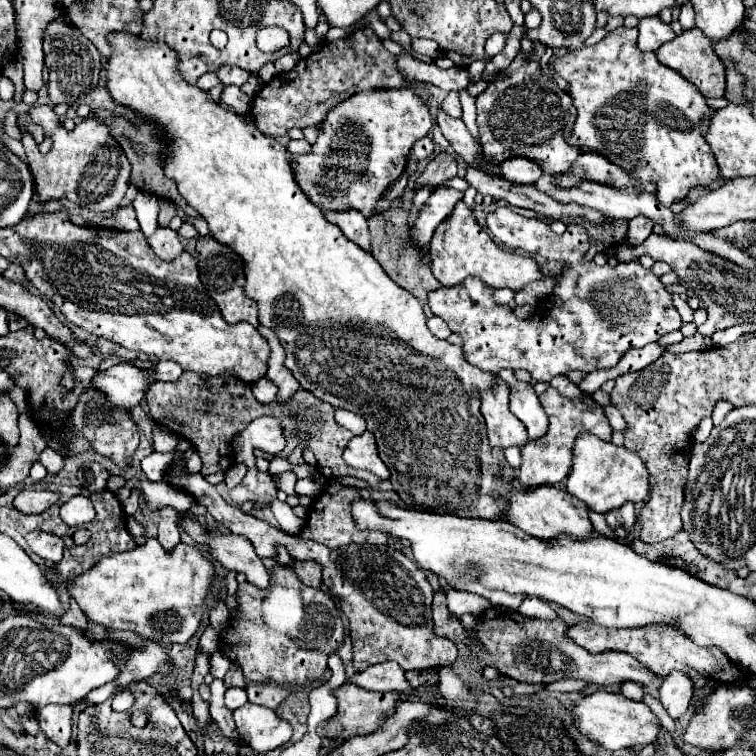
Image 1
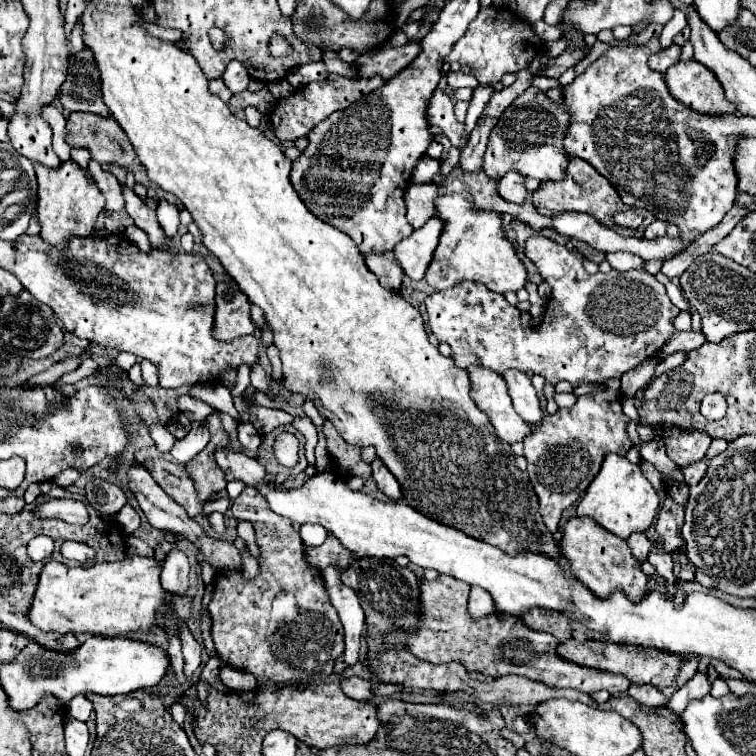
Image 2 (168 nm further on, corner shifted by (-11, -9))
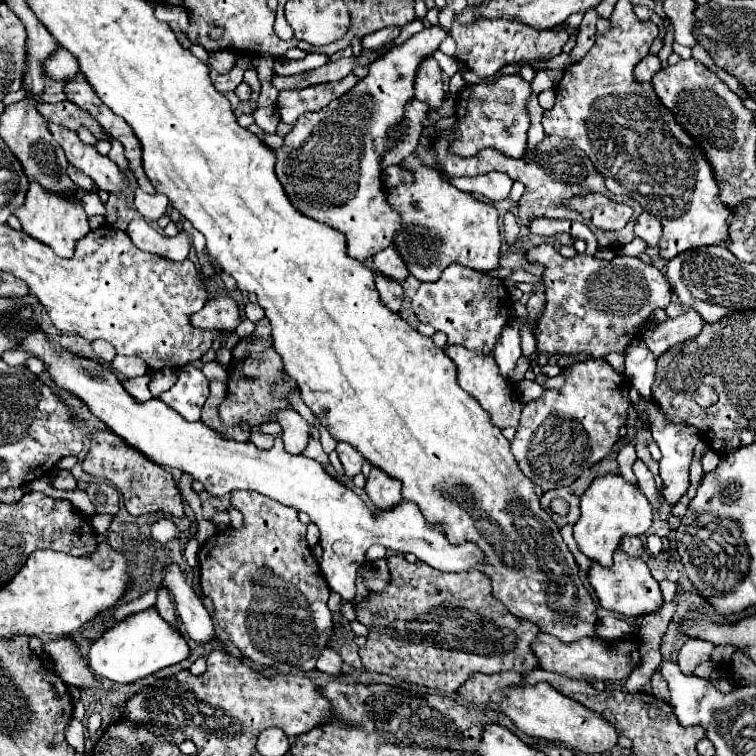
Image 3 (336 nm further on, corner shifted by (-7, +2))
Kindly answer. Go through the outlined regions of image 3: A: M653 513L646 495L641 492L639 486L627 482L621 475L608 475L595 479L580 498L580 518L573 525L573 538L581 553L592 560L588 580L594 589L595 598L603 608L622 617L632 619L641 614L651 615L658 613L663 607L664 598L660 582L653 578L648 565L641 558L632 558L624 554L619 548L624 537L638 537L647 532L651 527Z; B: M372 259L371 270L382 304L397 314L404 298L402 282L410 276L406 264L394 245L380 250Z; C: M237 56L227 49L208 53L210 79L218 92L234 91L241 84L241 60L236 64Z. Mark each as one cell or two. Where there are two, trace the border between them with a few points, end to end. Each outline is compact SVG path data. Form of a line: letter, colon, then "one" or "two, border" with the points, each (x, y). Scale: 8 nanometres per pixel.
A: two, border (618, 547), (613, 553), (610, 566), (604, 567), (599, 563), (592, 562)
B: two, border (374, 275), (384, 275), (401, 283)
C: two, border (236, 65), (225, 73), (210, 69)

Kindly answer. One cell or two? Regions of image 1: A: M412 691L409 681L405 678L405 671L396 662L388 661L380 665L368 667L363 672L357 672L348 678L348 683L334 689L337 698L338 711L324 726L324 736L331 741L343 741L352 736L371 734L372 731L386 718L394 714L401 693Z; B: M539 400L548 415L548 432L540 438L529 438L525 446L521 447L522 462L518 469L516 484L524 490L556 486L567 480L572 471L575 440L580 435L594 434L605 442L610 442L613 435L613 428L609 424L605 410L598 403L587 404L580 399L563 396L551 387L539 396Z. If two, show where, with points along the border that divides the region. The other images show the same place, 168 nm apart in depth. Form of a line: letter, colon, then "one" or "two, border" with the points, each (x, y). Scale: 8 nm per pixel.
A: two, border (348, 683), (363, 689), (398, 691), (400, 693)
B: one

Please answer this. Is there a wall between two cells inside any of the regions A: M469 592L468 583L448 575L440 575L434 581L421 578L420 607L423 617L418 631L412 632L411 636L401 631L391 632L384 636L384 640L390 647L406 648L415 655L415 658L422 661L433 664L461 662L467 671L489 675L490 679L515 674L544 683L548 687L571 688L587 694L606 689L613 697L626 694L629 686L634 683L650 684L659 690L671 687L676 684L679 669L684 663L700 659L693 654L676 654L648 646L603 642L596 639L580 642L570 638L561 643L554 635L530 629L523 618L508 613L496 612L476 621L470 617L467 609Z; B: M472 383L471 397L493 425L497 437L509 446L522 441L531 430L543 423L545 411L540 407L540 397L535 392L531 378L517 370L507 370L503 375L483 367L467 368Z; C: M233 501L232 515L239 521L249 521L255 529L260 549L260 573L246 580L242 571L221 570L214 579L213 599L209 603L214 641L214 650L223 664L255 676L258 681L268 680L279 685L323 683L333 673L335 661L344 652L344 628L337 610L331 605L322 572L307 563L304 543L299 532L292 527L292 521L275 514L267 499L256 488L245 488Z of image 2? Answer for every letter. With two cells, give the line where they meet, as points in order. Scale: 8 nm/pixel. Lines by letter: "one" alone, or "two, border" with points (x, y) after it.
A: two, border (558, 642), (555, 651), (560, 656), (584, 666), (622, 673), (631, 683)
B: two, border (502, 375), (514, 410), (532, 427)
C: one

